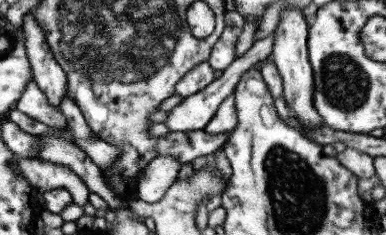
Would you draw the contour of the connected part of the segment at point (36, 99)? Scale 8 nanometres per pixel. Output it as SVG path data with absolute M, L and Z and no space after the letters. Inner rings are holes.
M33 77L26 83L26 89L20 95L16 105L18 111L22 111L30 119L40 121L40 123L44 123L48 127L60 130L64 130L67 127L67 121L62 112L57 107L48 105L48 99L45 99L42 91L37 89Z

